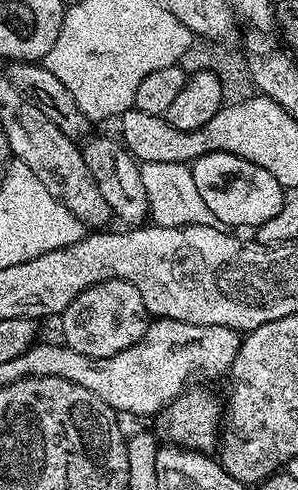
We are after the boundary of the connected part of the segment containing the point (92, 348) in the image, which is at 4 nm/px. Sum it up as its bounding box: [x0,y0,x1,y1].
[58,280,150,361]

